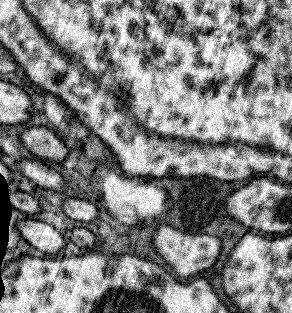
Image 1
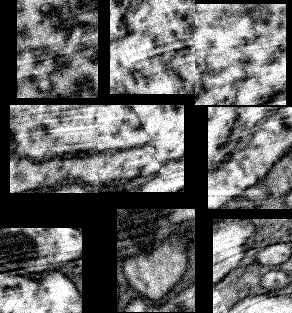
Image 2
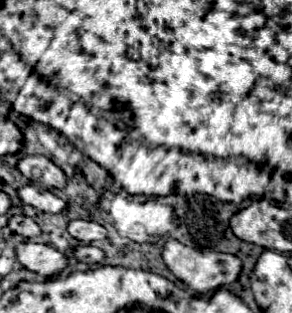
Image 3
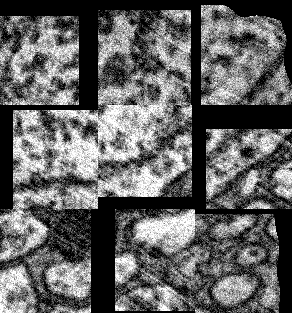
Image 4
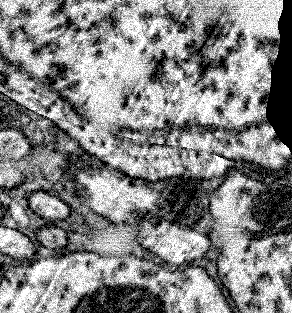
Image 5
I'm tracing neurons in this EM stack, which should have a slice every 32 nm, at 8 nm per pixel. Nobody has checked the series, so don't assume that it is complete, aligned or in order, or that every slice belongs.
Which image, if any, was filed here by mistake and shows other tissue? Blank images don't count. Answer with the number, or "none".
none

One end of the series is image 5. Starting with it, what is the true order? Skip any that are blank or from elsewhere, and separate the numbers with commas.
5, 2, 3, 1, 4

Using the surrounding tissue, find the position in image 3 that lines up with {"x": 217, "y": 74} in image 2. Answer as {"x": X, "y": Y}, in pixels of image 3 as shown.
{"x": 107, "y": 43}

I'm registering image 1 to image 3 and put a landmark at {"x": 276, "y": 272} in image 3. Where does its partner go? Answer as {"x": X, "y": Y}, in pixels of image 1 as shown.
{"x": 250, "y": 256}

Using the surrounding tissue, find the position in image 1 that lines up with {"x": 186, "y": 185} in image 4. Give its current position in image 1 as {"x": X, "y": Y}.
{"x": 99, "y": 153}

